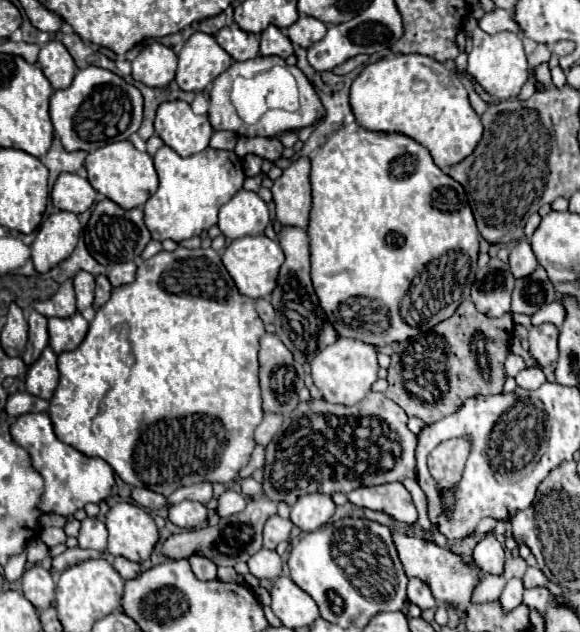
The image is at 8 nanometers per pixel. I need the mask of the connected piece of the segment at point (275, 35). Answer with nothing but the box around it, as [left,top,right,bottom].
[261,26,293,58]

